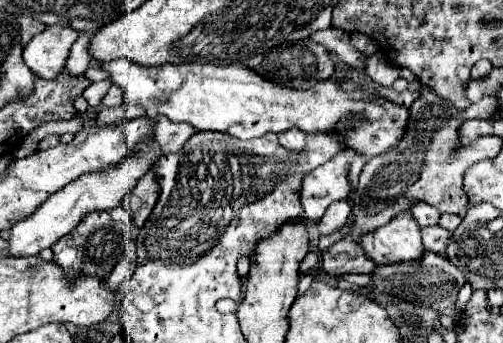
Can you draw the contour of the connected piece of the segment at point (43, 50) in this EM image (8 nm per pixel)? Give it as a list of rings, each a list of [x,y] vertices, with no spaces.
[[[59,25],[47,27],[25,45],[23,59],[35,75],[43,79],[55,79],[65,67],[69,49],[77,37],[79,37],[77,29],[73,31],[69,27]]]

